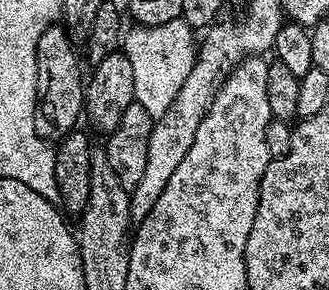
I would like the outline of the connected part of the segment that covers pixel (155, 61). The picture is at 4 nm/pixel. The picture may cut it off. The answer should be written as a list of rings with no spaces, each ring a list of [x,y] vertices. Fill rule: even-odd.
[[[183,19],[138,25],[125,34],[124,52],[134,72],[134,99],[150,117],[156,119],[168,111],[172,99],[176,99],[180,87],[184,87],[184,79],[188,79],[192,71],[196,41],[190,35],[192,28]]]

